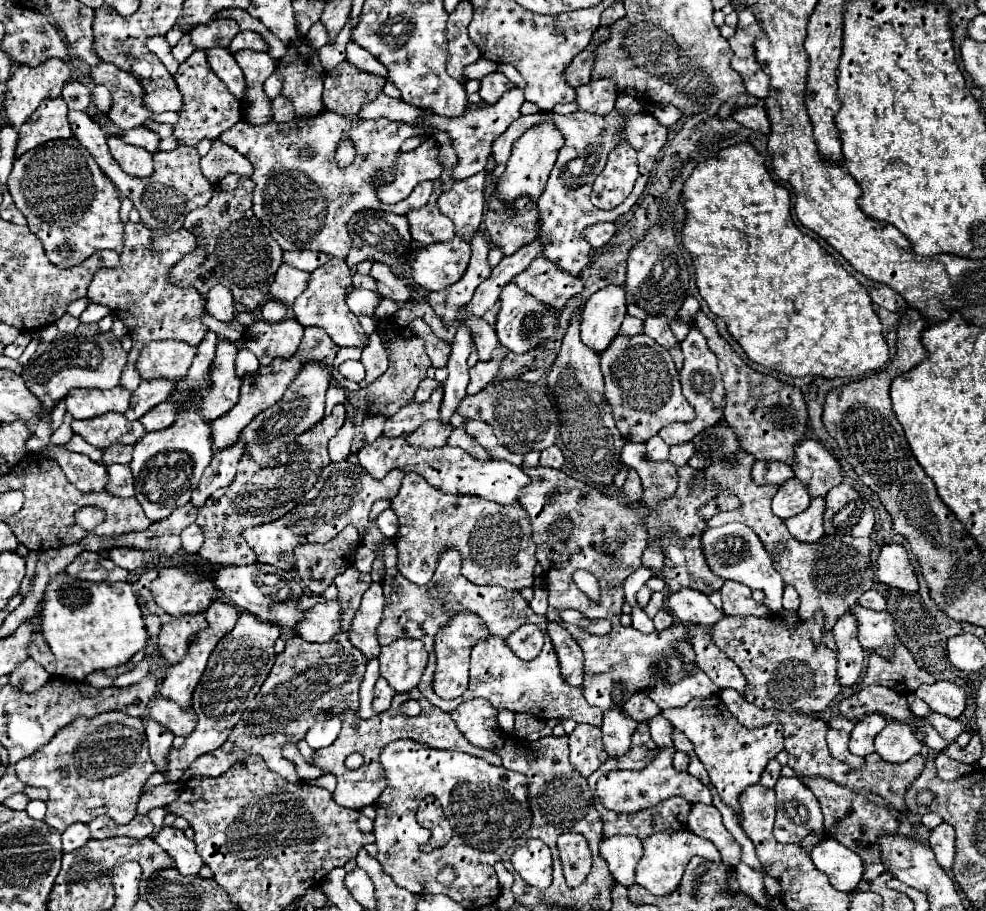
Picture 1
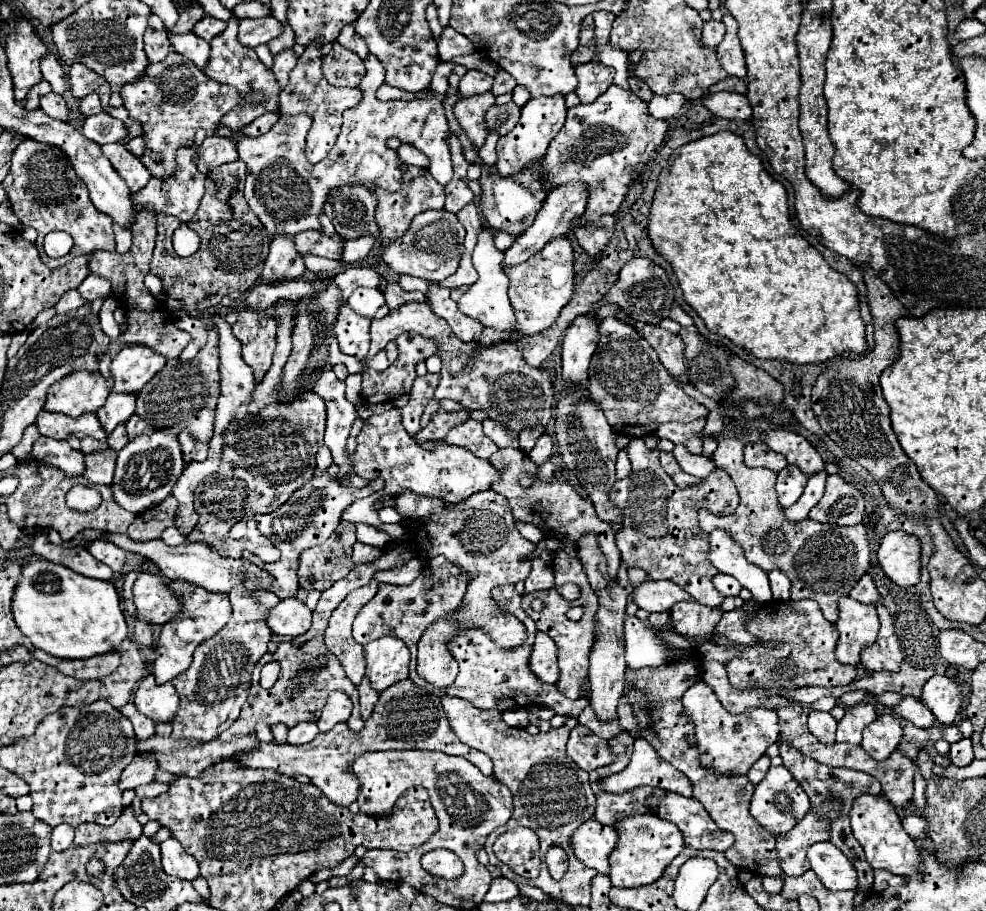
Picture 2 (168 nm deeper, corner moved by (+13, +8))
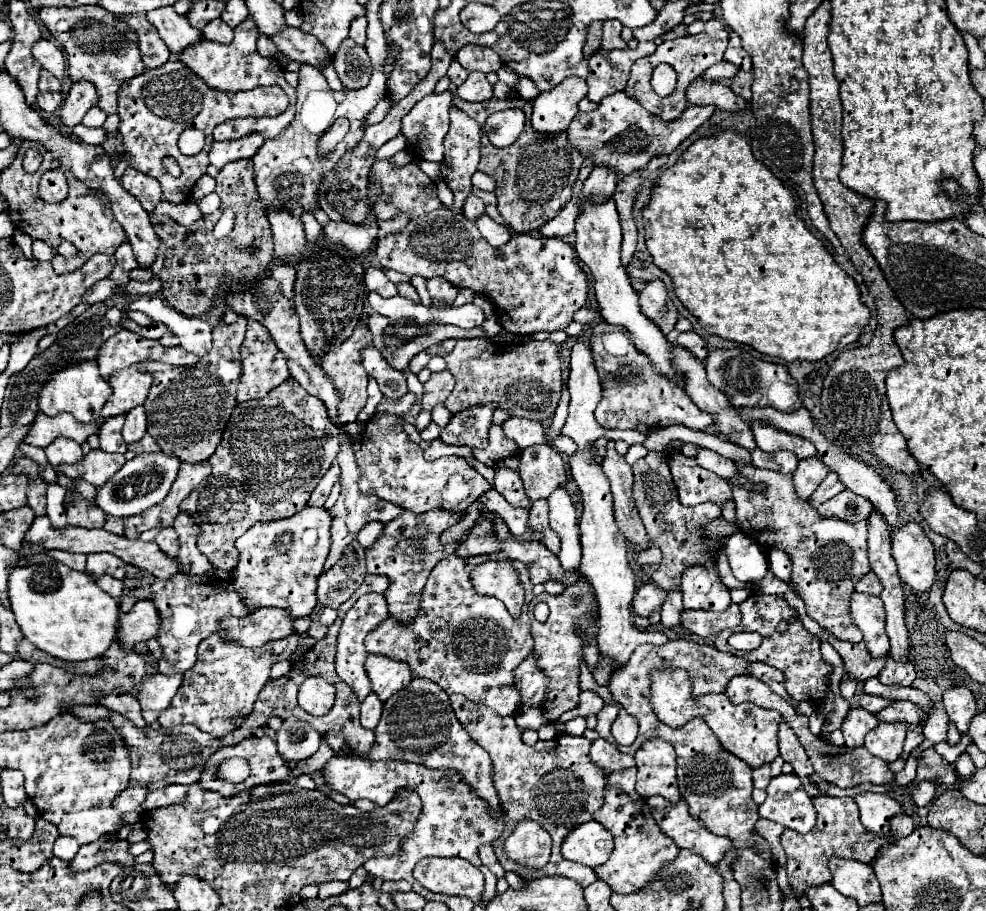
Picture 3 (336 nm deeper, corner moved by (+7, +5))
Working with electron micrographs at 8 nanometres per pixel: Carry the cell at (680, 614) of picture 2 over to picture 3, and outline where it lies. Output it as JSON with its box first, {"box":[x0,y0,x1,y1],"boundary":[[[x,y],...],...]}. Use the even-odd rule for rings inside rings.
{"box":[682,567,730,611],"boundary":[[[688,567],[682,575],[682,595],[684,609],[700,611],[724,611],[728,609],[730,591],[718,579],[714,569],[706,567]]]}

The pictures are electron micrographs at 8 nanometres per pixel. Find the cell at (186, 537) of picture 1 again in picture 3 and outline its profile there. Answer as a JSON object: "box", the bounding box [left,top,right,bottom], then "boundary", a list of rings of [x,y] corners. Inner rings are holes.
{"box":[154,527,180,557],"boundary":[[[166,527],[166,529],[162,529],[162,533],[160,533],[154,541],[158,543],[160,549],[164,549],[166,555],[176,557],[180,543],[178,543],[178,533],[174,531],[174,527]]]}

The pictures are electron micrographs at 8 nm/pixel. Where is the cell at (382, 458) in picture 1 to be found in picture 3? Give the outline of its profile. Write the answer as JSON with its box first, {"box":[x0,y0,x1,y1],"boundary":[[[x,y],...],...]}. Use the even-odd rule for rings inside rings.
{"box":[356,415,490,513],"boundary":[[[372,415],[362,433],[362,447],[356,451],[360,467],[360,491],[374,493],[384,501],[396,503],[412,513],[424,513],[442,507],[452,513],[464,511],[482,493],[490,491],[490,483],[466,463],[464,457],[440,457],[426,461],[422,449],[414,445],[402,429],[396,415]]]}

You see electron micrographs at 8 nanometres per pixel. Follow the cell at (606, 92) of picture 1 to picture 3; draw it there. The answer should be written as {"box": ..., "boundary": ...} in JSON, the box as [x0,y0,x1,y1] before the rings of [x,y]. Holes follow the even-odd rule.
{"box":[586,41,656,103],"boundary":[[[648,41],[648,43],[638,43],[638,49],[624,49],[624,51],[600,49],[598,53],[594,53],[588,59],[590,75],[586,77],[586,83],[588,83],[586,97],[590,101],[598,103],[606,95],[622,91],[628,81],[628,73],[630,73],[632,63],[640,57],[650,55],[654,49],[656,49],[656,43]]]}

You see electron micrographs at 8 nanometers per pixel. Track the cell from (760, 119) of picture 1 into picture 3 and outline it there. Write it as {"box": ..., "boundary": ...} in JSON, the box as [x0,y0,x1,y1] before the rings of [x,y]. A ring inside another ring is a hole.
{"box":[686,77,746,111],"boundary":[[[700,77],[692,81],[692,85],[686,91],[686,99],[690,105],[714,105],[720,111],[740,111],[746,107],[746,99],[736,95],[728,85],[724,83],[704,83]]]}

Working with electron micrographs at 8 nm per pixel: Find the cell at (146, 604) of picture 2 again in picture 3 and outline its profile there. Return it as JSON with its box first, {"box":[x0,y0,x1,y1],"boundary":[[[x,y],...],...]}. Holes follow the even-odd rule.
{"box":[118,597,160,649],"boundary":[[[150,597],[136,601],[130,613],[120,615],[118,639],[128,649],[132,649],[138,641],[156,637],[158,631],[160,631],[160,613],[156,613],[156,605],[152,605]]]}

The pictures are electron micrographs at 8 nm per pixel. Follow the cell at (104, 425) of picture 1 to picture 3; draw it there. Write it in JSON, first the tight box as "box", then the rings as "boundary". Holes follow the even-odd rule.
{"box":[24,413,98,447],"boundary":[[[38,413],[36,421],[32,423],[24,443],[36,445],[36,447],[46,447],[50,445],[56,437],[68,437],[76,443],[84,443],[92,433],[98,431],[98,423],[78,423],[70,413],[60,413],[56,417]]]}

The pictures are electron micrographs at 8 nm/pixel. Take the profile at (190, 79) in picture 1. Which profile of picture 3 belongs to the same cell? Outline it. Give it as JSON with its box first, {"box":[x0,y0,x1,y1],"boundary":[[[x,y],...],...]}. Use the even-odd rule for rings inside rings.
{"box":[118,59,288,203],"boundary":[[[170,59],[168,63],[164,63],[162,67],[156,69],[146,69],[144,73],[132,77],[132,81],[126,81],[124,85],[120,85],[118,89],[118,115],[122,119],[120,123],[120,135],[124,139],[124,149],[126,153],[132,155],[132,167],[158,179],[162,185],[162,195],[164,199],[172,201],[172,203],[182,203],[190,197],[194,183],[206,173],[208,167],[208,151],[212,145],[212,131],[216,125],[228,121],[228,119],[236,119],[236,117],[264,117],[264,115],[280,115],[284,109],[288,107],[288,97],[286,93],[278,87],[278,85],[270,85],[270,87],[256,87],[252,91],[240,91],[240,93],[220,93],[218,89],[210,89],[208,85],[204,85],[204,81],[200,81],[200,77],[196,77],[196,73],[192,73],[192,69],[188,69],[182,61],[178,59]],[[184,129],[202,129],[206,135],[206,145],[198,155],[186,157],[178,151],[178,137]],[[162,157],[174,157],[182,169],[180,177],[172,177],[166,173],[166,169],[162,169]]]}

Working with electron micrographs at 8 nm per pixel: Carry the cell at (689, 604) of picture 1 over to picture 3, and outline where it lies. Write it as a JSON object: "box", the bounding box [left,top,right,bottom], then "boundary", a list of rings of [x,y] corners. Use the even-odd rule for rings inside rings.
{"box":[632,583,668,617],"boundary":[[[644,583],[640,587],[640,591],[634,595],[634,601],[632,601],[632,611],[636,615],[642,615],[642,617],[648,617],[654,609],[658,609],[664,601],[664,597],[668,595],[666,589],[660,589],[656,583]]]}

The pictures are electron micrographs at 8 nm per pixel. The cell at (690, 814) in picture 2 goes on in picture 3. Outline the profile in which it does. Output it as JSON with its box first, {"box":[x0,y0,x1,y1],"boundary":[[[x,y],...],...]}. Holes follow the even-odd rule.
{"box":[646,795,732,865],"boundary":[[[656,795],[646,803],[660,829],[670,835],[678,847],[692,849],[694,853],[704,857],[704,861],[716,865],[732,849],[732,839],[714,835],[704,829],[704,825],[700,825],[700,819],[688,813],[688,805],[684,801],[670,803],[668,799]]]}

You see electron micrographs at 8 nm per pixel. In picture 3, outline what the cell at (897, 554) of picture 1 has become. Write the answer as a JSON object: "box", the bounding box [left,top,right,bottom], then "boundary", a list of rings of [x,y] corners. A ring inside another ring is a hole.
{"box":[892,523,936,591],"boundary":[[[906,523],[894,533],[892,557],[900,579],[914,591],[928,591],[936,581],[934,547],[918,523]]]}

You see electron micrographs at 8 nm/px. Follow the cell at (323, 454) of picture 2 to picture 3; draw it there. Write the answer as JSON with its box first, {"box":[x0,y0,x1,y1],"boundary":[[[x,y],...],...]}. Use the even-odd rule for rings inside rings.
{"box":[310,463,340,507],"boundary":[[[332,463],[332,467],[328,469],[328,473],[320,479],[318,487],[312,491],[312,495],[310,495],[310,505],[322,507],[324,501],[328,499],[330,491],[332,491],[332,485],[334,485],[338,479],[340,479],[340,467],[338,467],[336,463]]]}

